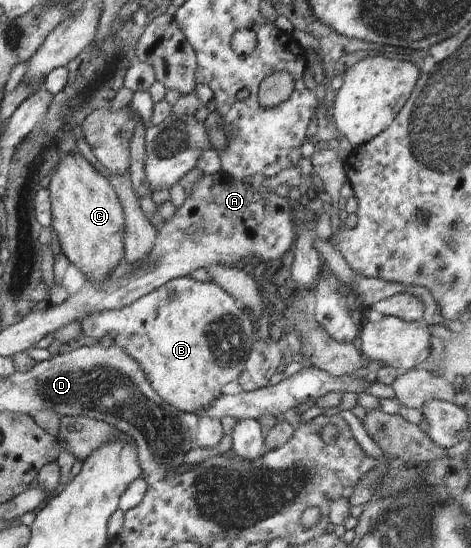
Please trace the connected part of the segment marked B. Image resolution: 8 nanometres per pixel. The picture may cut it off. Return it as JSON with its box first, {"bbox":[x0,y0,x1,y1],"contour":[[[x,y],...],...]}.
{"bbox":[80,276,256,413],"contour":[[[188,276],[182,278],[175,278],[148,293],[146,296],[140,297],[137,301],[134,301],[130,306],[125,306],[120,310],[101,310],[98,312],[90,313],[86,315],[80,321],[81,329],[86,336],[93,337],[93,339],[101,339],[105,335],[113,337],[114,344],[122,347],[135,361],[139,364],[139,367],[143,370],[144,376],[147,377],[147,381],[151,384],[151,387],[169,404],[176,407],[180,412],[196,413],[200,410],[206,410],[211,407],[220,397],[223,395],[221,388],[230,384],[233,380],[237,380],[243,373],[246,366],[249,352],[252,350],[252,345],[256,342],[253,341],[253,323],[249,319],[249,315],[245,313],[243,306],[230,294],[227,293],[220,285],[215,282],[200,282],[194,280]]]}

